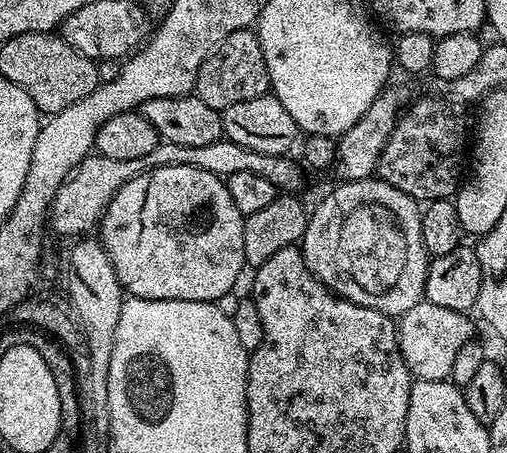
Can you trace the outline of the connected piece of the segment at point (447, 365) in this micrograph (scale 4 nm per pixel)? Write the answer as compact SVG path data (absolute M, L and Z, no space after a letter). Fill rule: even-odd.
M426 300L413 304L409 312L402 314L397 322L397 349L401 352L412 379L437 383L450 379L453 356L457 356L457 352L461 352L461 348L465 348L465 344L476 337L475 326L467 318L470 317L462 310L441 308L441 304Z

